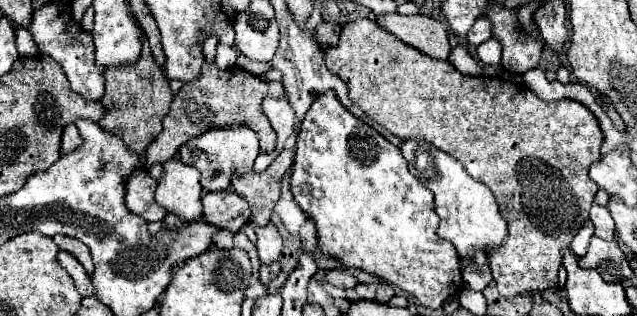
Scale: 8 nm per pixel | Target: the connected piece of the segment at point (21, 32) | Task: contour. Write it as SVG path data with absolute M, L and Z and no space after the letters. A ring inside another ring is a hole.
M23 27L17 29L17 51L21 57L37 57L39 49L35 45L35 41L31 39L31 33Z

